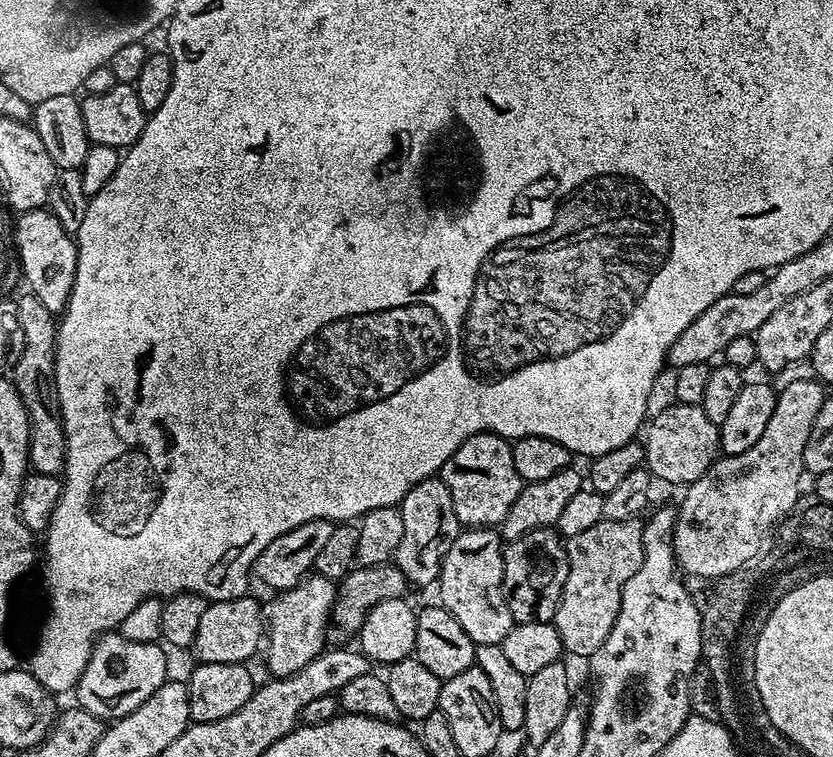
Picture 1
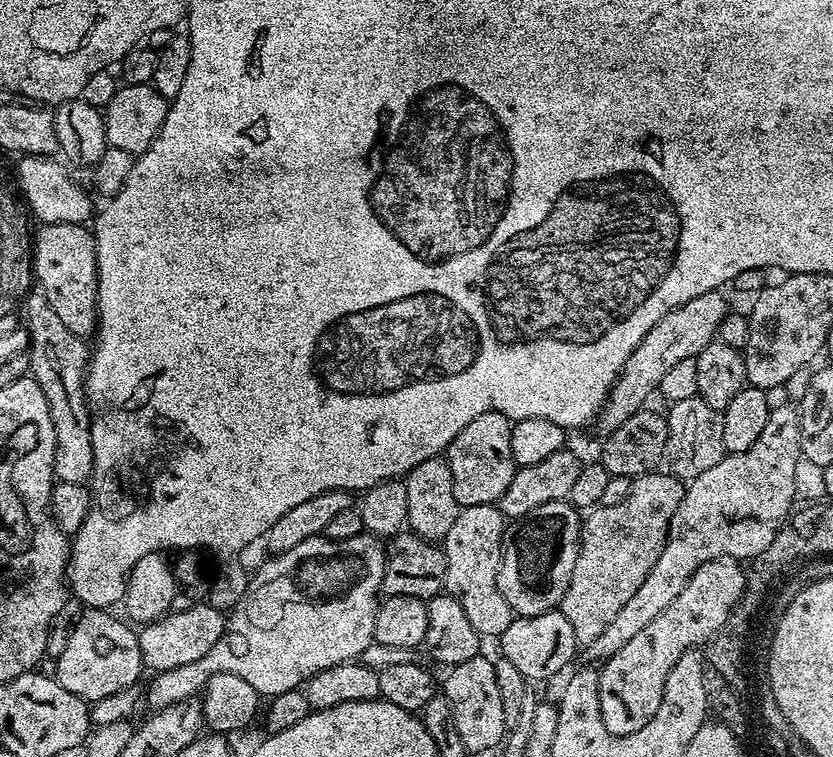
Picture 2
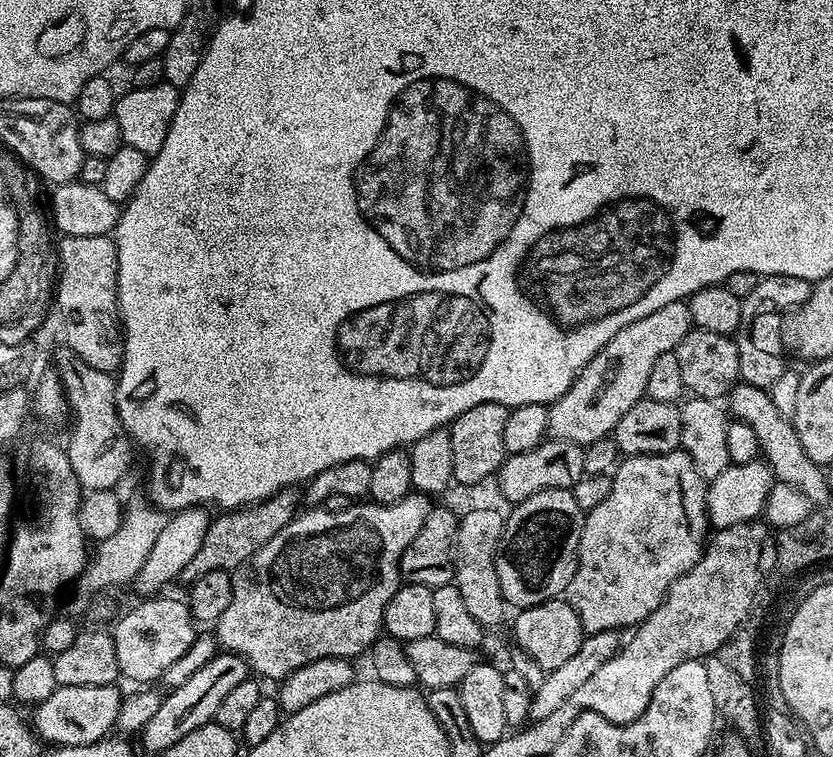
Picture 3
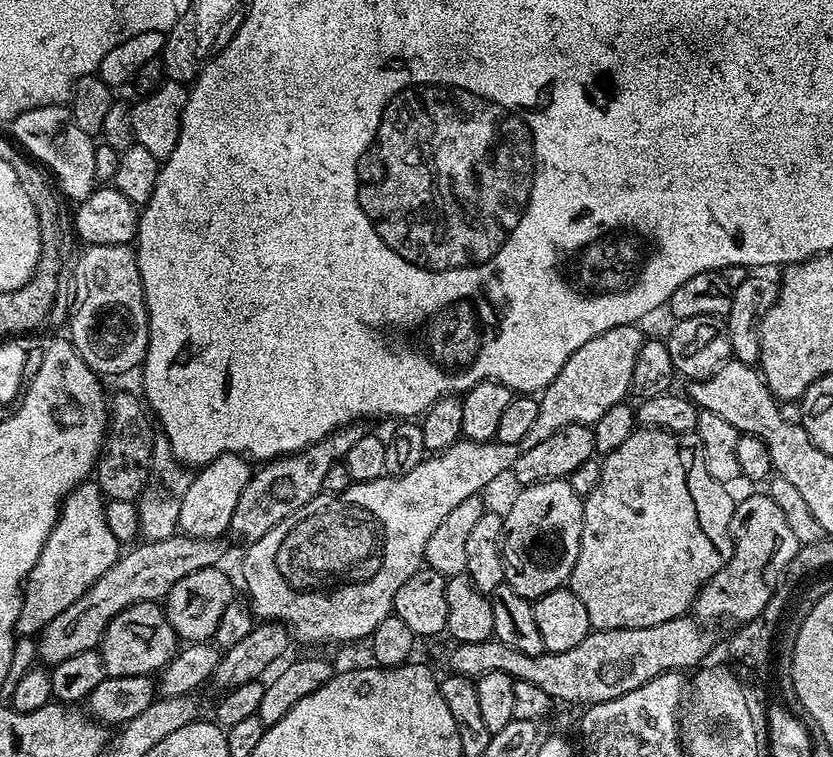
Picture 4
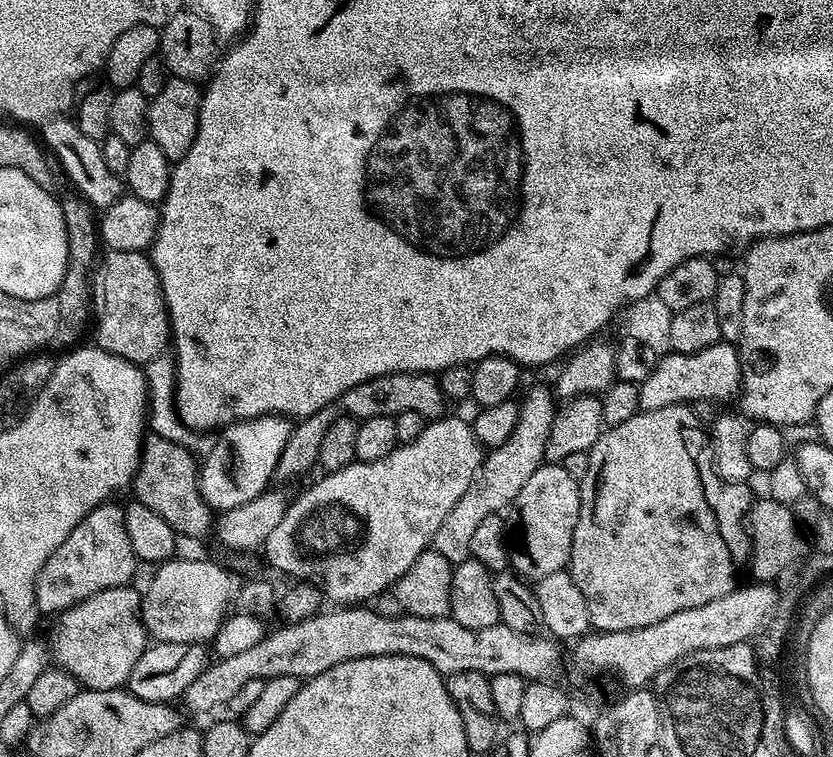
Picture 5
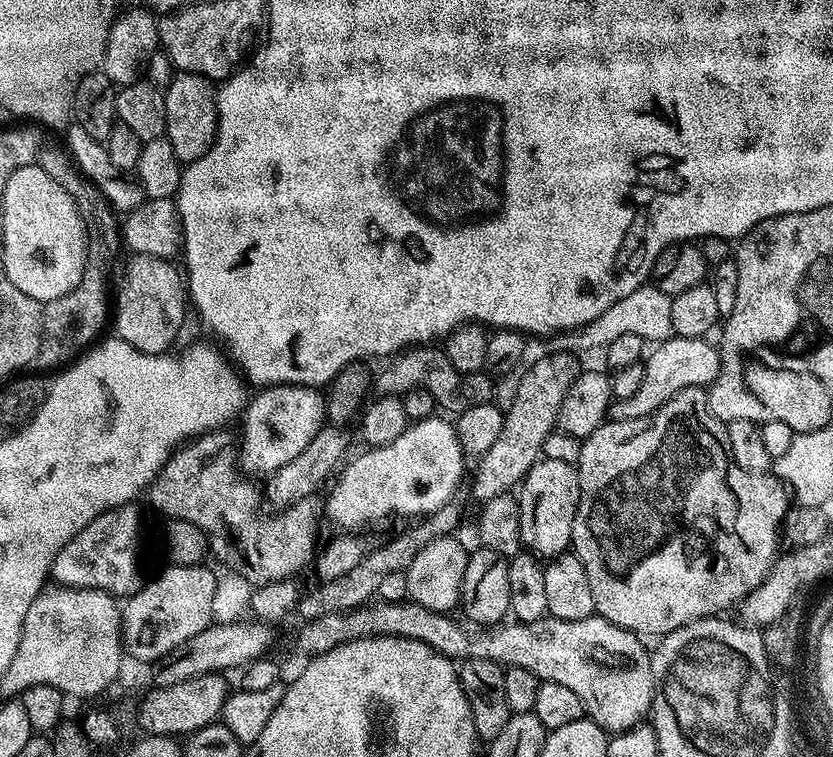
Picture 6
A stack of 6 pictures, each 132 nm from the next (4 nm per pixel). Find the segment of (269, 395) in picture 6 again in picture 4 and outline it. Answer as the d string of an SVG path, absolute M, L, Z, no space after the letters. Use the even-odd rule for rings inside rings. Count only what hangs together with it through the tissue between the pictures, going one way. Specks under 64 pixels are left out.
M231 454L219 456L203 465L195 473L190 490L183 495L178 515L179 531L195 539L217 540L223 537L223 532L227 533L231 529L234 506L238 506L238 498L252 473L253 469L247 459Z

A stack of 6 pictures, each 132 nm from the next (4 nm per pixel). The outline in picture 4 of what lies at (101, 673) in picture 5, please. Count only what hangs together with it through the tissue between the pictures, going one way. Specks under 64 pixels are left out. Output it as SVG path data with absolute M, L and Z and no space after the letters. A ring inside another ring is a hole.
M142 601L118 613L108 624L98 651L110 676L152 676L167 667L178 651L178 637L159 603Z

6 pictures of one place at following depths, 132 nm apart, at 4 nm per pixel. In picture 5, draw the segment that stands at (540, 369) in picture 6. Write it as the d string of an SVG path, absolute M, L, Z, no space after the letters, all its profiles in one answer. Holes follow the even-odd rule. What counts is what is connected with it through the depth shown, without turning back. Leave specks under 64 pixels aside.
M551 387L532 388L519 401L520 413L518 426L514 426L514 434L502 442L502 446L491 449L483 457L476 476L470 482L466 494L454 502L454 510L442 518L442 526L438 526L438 534L434 534L431 547L442 554L454 566L466 562L472 555L470 542L474 539L474 530L486 518L503 513L516 499L518 490L526 486L530 474L545 463L544 451L546 438L550 438L550 426L554 426L554 418L558 407Z

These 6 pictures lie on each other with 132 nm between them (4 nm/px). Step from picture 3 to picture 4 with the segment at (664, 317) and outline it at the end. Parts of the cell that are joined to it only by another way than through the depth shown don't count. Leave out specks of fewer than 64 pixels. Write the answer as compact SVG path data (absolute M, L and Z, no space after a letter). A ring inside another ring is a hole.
M623 324L578 346L578 350L566 358L566 366L558 370L554 382L547 387L547 391L552 392L551 431L566 430L566 426L575 424L591 426L598 422L598 418L602 418L602 414L606 414L606 410L610 410L610 406L625 403L632 390L634 366L645 339L636 324Z

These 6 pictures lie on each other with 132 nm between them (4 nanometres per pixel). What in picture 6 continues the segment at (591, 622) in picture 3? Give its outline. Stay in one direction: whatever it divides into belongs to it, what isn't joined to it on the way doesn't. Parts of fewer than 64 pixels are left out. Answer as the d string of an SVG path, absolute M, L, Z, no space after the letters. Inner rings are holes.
M687 388L674 394L674 398L667 400L650 419L605 422L583 437L580 457L575 465L580 497L578 510L574 514L571 551L576 553L582 566L586 566L586 579L590 582L590 594L596 607L595 615L614 622L614 626L635 632L641 638L659 638L683 624L691 624L693 620L727 613L724 611L731 604L739 605L763 583L781 551L780 536L782 540L782 525L790 507L790 492L775 474L754 474L742 470L742 466L735 464L728 455L727 442L728 425L710 410L707 391L702 388Z

